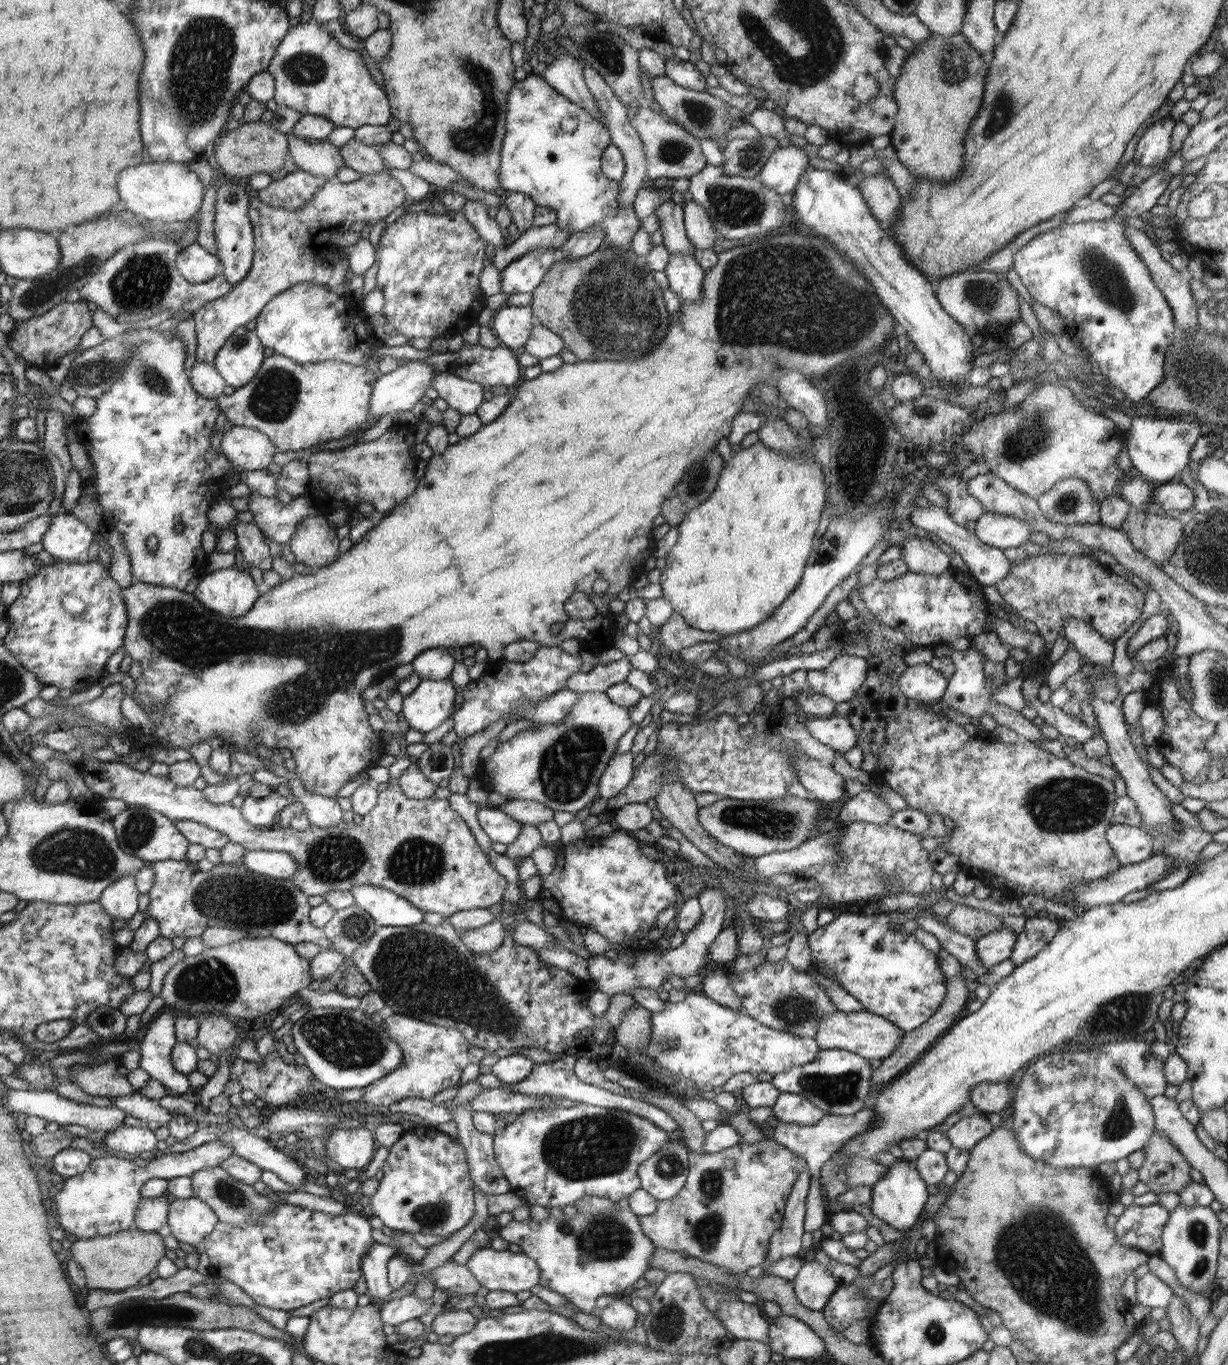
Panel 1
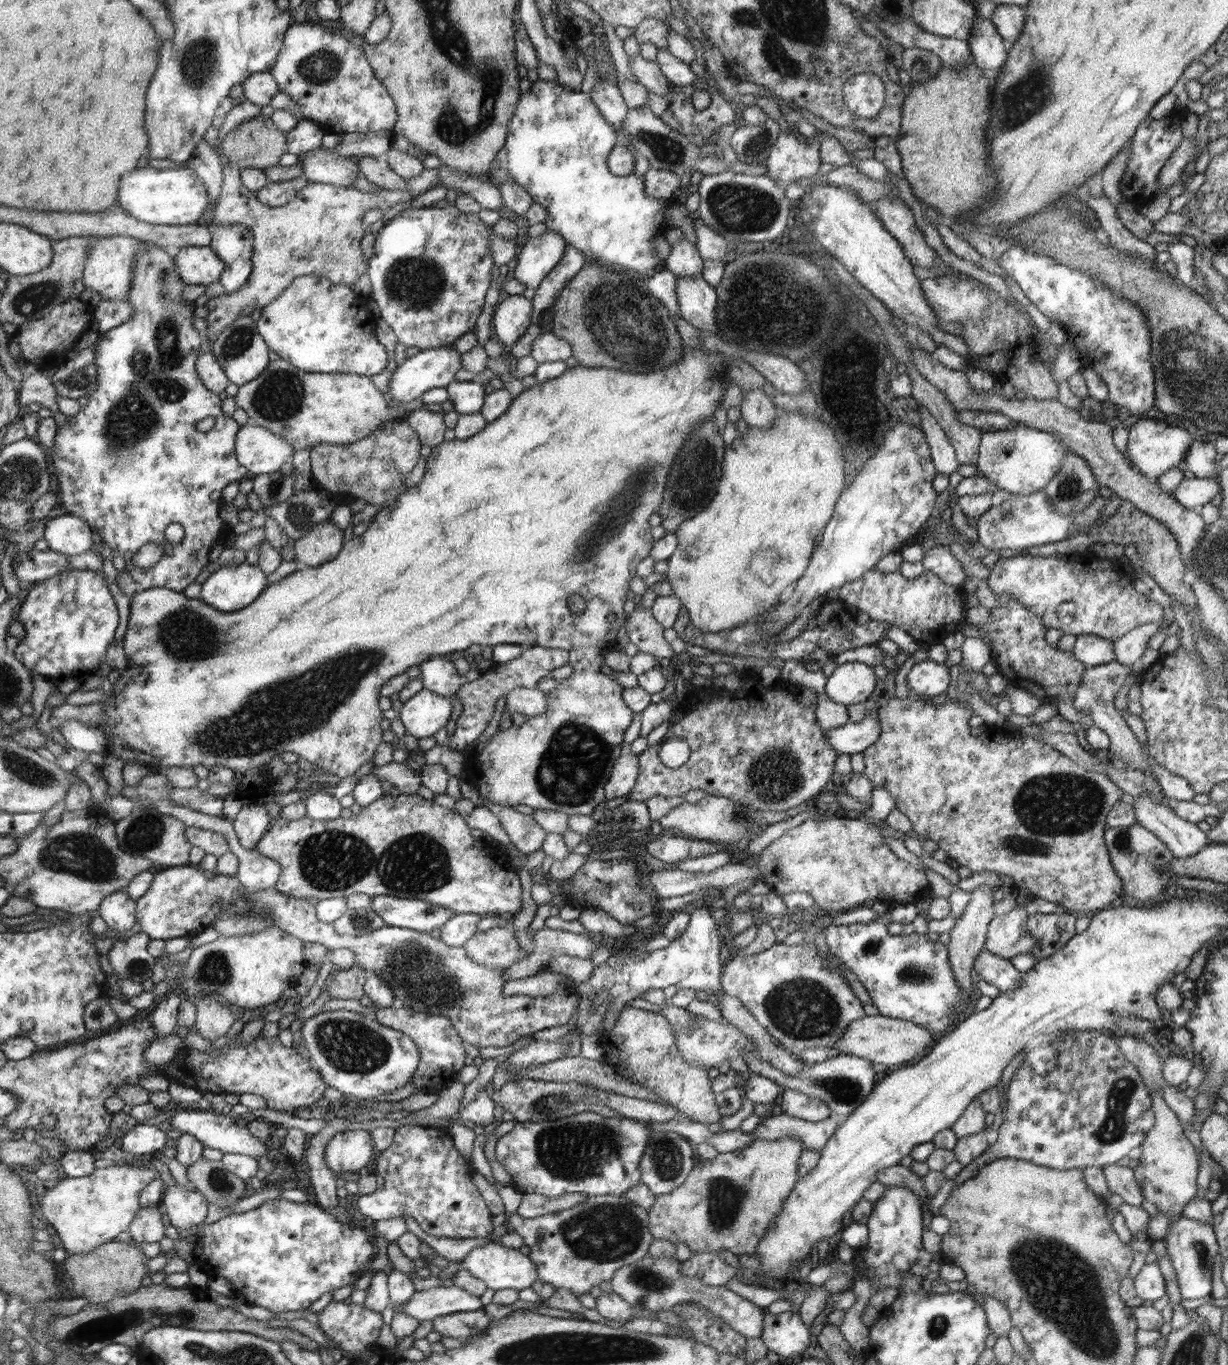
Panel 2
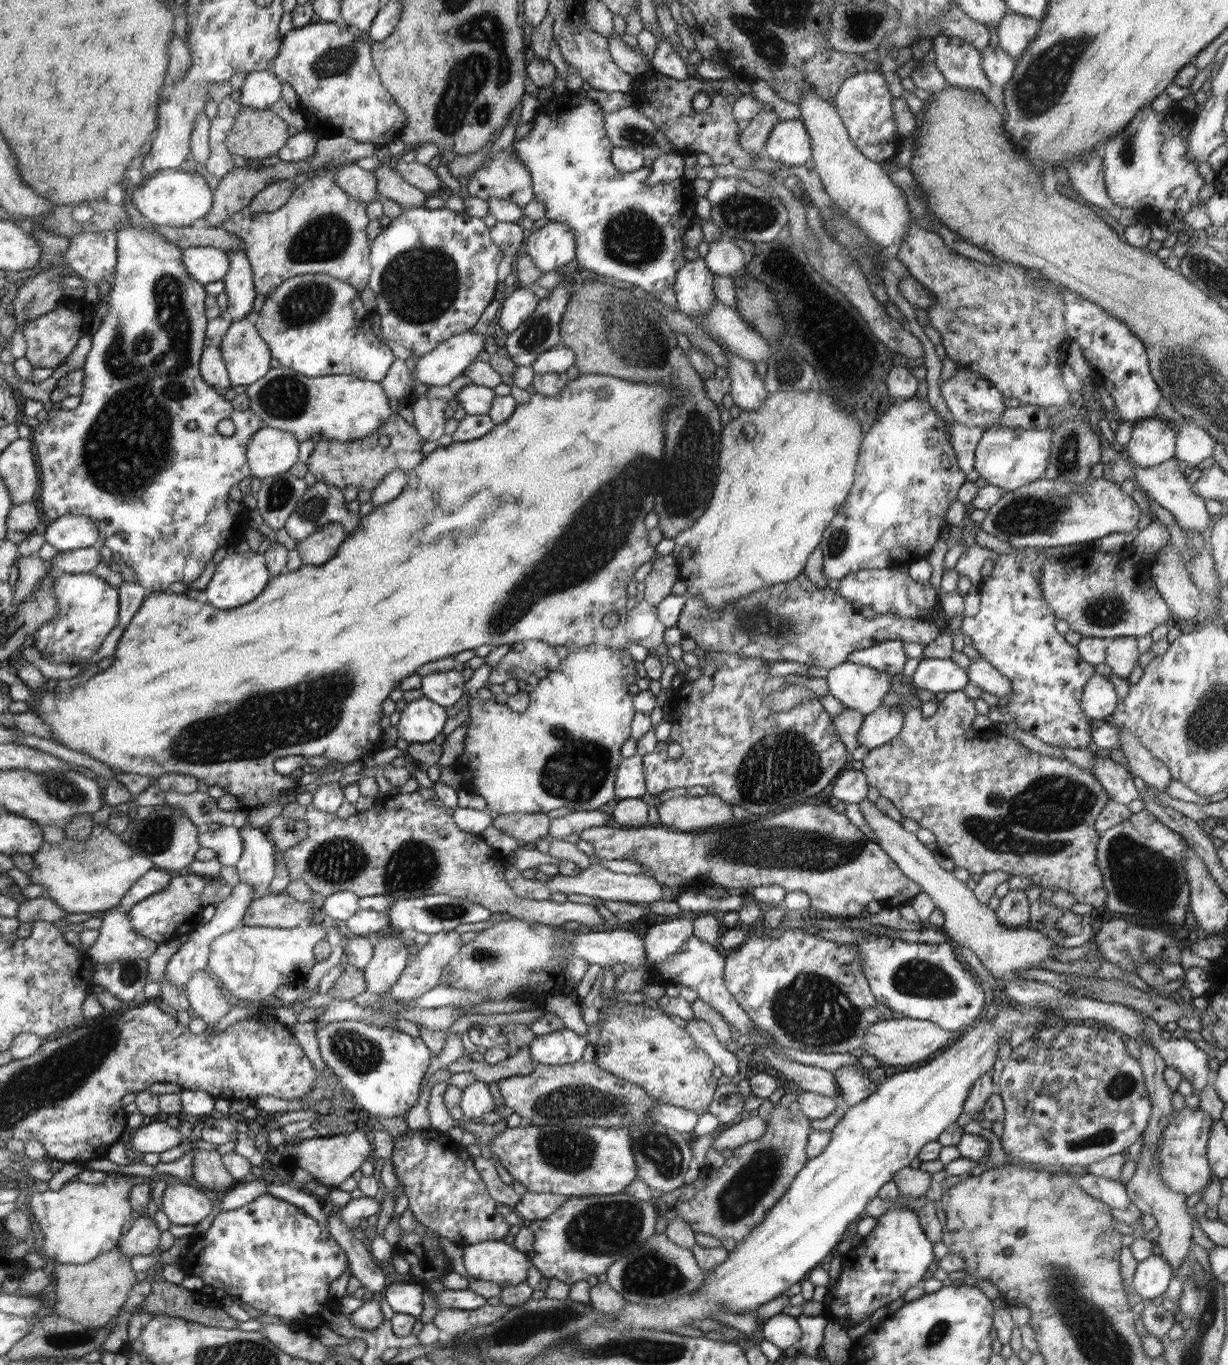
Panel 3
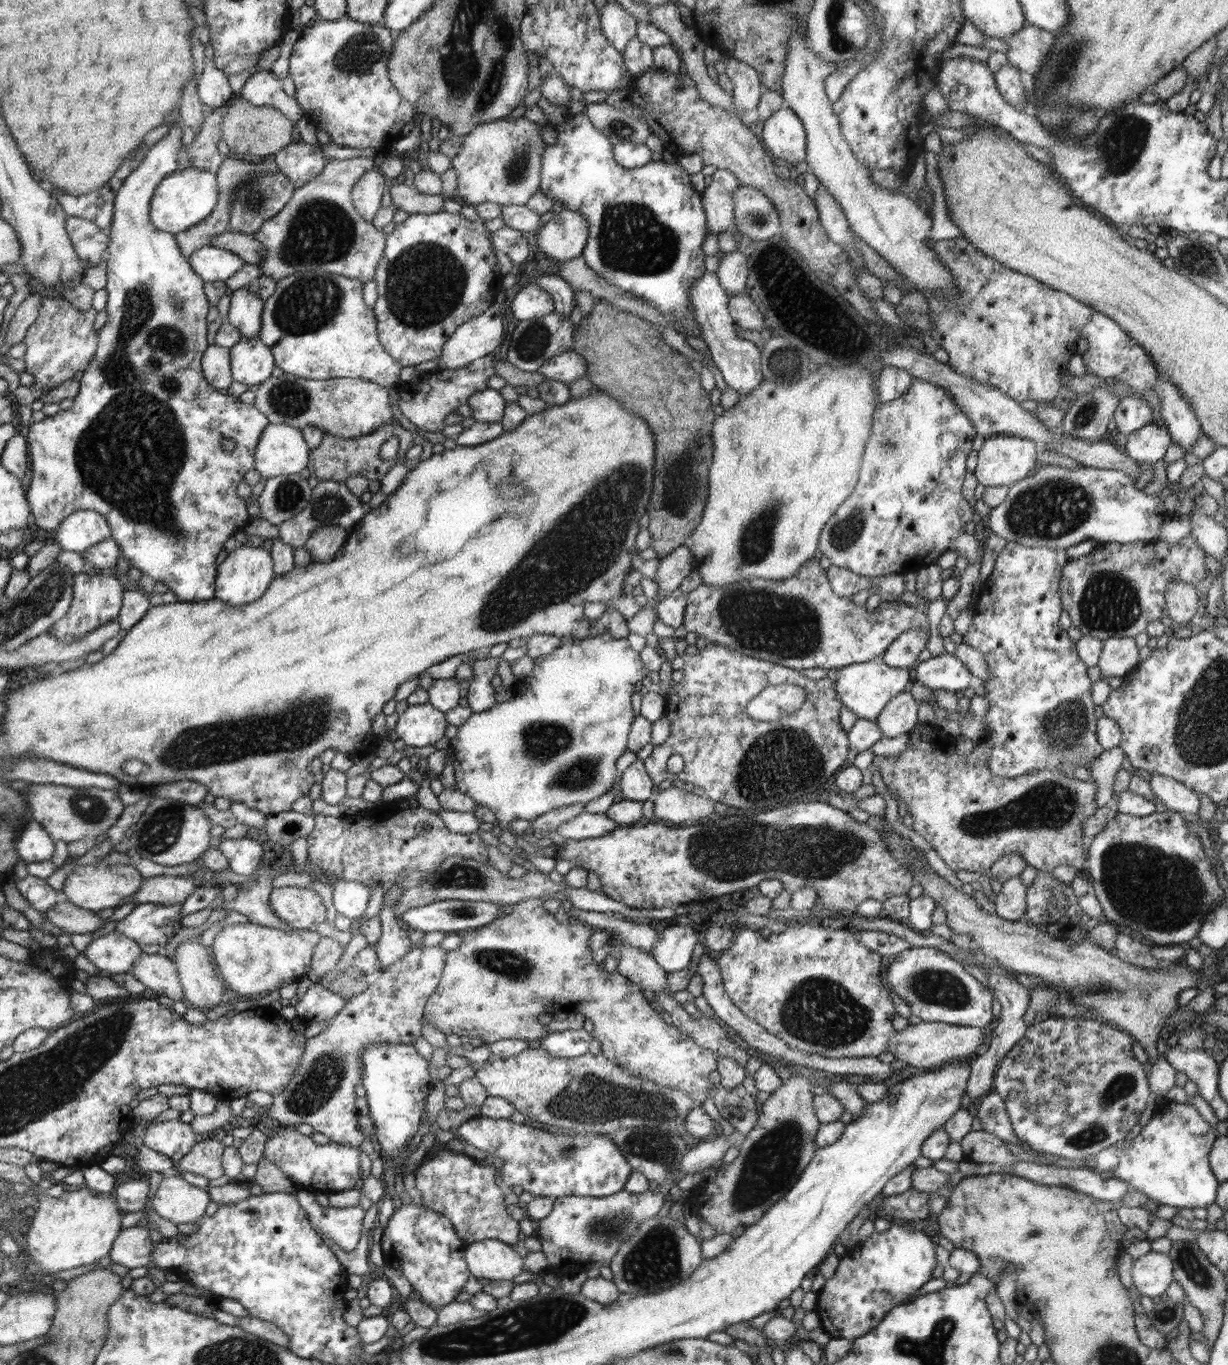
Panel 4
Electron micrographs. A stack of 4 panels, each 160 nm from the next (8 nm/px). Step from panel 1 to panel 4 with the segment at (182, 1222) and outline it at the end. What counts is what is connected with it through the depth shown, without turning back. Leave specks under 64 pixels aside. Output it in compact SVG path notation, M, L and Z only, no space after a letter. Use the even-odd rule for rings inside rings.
M169 1173L163 1176L150 1202L160 1217L178 1225L200 1222L210 1200L207 1190L188 1184L180 1175Z

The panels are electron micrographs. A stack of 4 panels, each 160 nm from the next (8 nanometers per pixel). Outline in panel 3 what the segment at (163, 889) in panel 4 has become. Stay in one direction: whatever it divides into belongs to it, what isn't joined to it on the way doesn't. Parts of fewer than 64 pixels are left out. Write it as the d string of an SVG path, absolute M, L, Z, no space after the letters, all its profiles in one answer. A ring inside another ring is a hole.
M152 868L142 878L139 878L134 885L128 889L126 896L120 903L120 908L129 913L129 910L139 902L146 900L149 896L165 889L173 874L164 869Z

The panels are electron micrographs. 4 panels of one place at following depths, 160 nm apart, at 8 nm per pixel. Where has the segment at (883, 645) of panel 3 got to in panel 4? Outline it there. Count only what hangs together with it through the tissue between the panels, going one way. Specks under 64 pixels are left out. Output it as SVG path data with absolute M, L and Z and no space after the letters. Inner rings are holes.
M907 630L896 638L882 654L882 662L890 667L909 669L919 662L919 654L927 644L930 632L925 630Z

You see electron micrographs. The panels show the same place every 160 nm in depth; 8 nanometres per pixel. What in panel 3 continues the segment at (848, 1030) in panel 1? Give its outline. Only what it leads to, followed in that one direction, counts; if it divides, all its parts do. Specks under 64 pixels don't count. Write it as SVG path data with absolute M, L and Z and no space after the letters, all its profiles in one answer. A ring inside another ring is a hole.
M882 1018L880 1022L868 1028L861 1052L872 1054L881 1065L914 1066L914 1064L924 1064L928 1058L932 1058L932 1054L944 1050L958 1037L958 1033L944 1030L933 1022L913 1018Z

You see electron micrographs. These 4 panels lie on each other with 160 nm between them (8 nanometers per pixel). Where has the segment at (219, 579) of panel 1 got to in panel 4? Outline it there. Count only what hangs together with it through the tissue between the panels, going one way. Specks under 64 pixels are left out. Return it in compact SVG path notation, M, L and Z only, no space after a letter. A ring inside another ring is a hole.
M243 545L228 553L220 564L220 582L215 582L215 598L232 606L240 606L258 601L277 575L271 553L260 547Z

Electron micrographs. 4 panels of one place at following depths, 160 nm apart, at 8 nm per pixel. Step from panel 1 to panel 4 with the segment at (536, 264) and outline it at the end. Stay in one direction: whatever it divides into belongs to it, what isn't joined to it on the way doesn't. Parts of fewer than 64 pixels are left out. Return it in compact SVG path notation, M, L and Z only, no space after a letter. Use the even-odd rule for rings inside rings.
M568 209L555 215L536 236L540 252L556 263L581 256L590 236L588 219L582 213Z

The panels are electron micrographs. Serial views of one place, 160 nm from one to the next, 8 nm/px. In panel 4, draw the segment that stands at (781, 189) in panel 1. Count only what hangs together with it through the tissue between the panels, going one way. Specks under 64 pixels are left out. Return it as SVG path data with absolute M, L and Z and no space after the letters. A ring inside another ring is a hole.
M788 106L769 116L761 126L759 137L775 161L804 163L807 159L807 134L803 121Z

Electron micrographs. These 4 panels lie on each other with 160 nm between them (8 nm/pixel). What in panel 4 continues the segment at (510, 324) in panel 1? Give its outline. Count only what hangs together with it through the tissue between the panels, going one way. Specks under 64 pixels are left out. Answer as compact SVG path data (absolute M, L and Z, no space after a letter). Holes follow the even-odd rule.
M537 284L523 287L511 301L512 314L519 321L532 320L555 310L554 299Z

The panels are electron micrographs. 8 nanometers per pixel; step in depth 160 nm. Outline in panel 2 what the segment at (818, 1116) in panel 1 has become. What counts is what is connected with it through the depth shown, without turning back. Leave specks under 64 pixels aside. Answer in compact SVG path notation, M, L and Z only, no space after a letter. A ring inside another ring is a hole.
M791 1088L784 1090L780 1108L784 1114L808 1122L823 1121L831 1113L831 1107L823 1100L810 1098L807 1094Z

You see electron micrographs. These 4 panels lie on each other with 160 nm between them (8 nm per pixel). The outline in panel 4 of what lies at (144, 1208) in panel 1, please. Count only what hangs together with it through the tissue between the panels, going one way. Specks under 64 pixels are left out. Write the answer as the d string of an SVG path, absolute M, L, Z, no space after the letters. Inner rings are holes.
M145 1224L126 1228L118 1237L109 1257L130 1269L149 1266L153 1260L155 1242Z

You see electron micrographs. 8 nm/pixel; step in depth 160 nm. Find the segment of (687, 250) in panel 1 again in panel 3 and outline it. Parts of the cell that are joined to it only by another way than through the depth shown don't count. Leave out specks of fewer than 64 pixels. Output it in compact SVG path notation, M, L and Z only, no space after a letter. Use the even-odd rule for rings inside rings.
M703 259L688 260L673 282L679 310L690 318L705 315L716 299L713 277Z

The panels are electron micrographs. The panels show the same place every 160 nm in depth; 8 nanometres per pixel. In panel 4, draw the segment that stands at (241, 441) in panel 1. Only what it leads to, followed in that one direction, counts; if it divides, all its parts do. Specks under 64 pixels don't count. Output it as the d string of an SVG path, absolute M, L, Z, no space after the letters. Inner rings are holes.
M270 423L255 448L256 470L264 479L300 474L307 468L310 456L311 450L301 429Z

